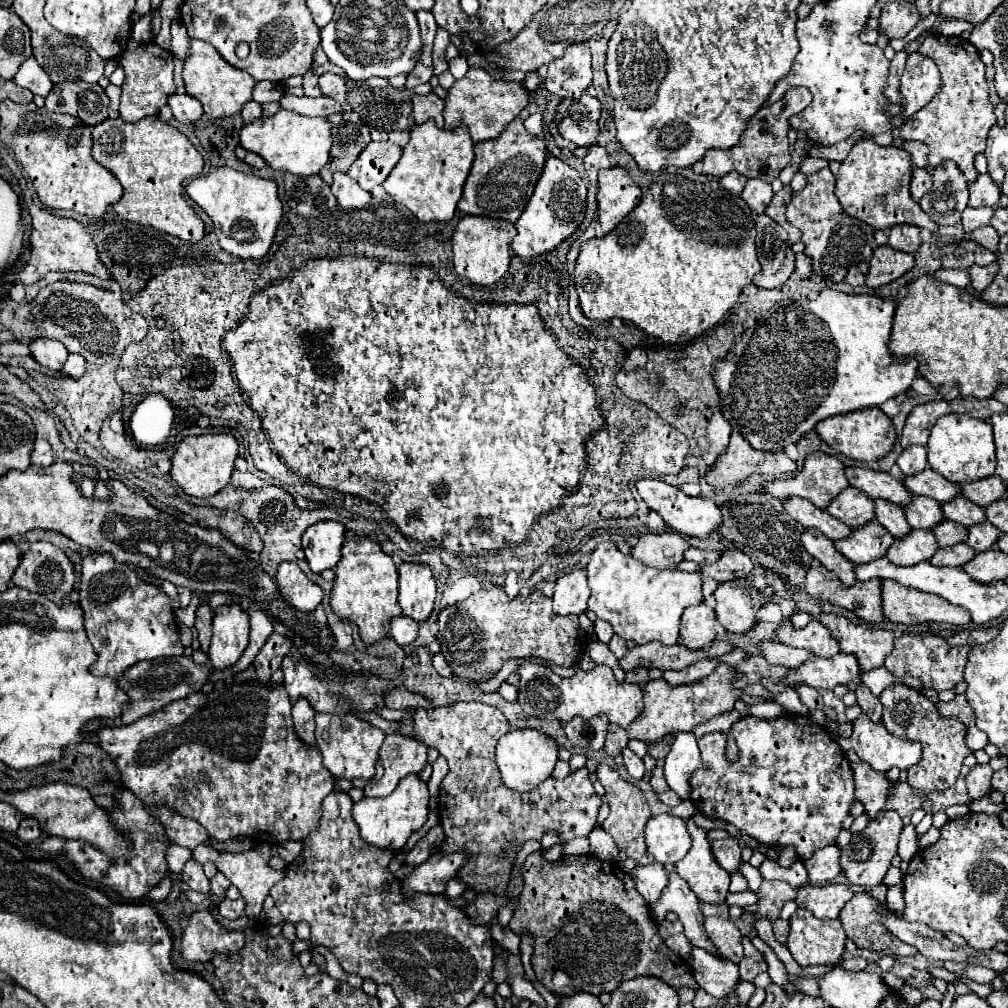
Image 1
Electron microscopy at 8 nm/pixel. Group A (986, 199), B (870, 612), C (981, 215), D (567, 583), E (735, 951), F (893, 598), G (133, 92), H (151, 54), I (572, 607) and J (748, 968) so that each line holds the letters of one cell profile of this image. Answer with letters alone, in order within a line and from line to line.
A
B
C
D I
E
F
G H
J

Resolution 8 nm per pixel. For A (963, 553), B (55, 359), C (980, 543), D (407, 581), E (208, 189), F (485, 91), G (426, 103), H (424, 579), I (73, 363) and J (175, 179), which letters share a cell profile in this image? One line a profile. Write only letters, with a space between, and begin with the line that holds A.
A
B
C
D H
E
F
G
I
J

